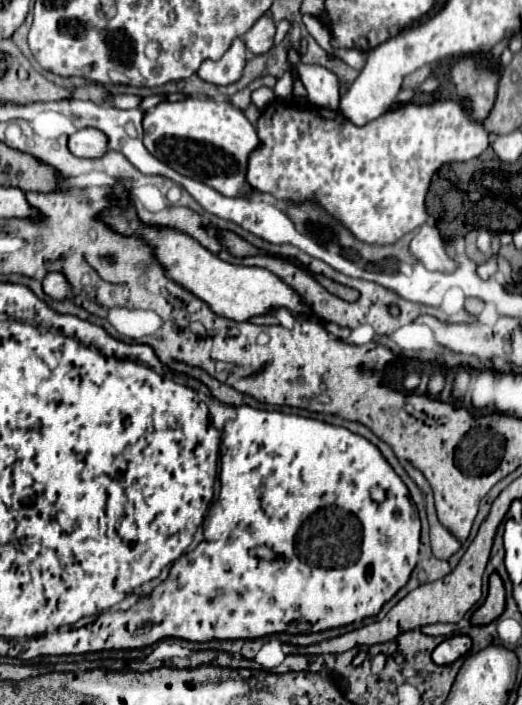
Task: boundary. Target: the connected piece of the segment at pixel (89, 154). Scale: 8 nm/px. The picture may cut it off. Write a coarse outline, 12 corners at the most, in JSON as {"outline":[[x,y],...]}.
{"outline":[[79,129],[69,137],[69,151],[97,159],[107,149],[99,129]]}

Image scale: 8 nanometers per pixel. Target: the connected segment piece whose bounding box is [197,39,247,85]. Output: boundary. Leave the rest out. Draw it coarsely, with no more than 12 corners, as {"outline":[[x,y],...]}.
{"outline":[[235,39],[217,61],[203,61],[197,75],[213,85],[241,77],[247,49]]}

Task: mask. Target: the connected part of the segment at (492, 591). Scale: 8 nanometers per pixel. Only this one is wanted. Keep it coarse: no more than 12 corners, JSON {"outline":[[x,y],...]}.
{"outline":[[497,573],[489,595],[471,615],[473,625],[493,623],[505,611],[505,587]]}

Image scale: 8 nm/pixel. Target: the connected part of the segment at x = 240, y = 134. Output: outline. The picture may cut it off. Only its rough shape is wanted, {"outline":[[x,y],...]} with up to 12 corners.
{"outline":[[199,97],[145,113],[147,151],[243,195],[259,137],[241,109]]}

